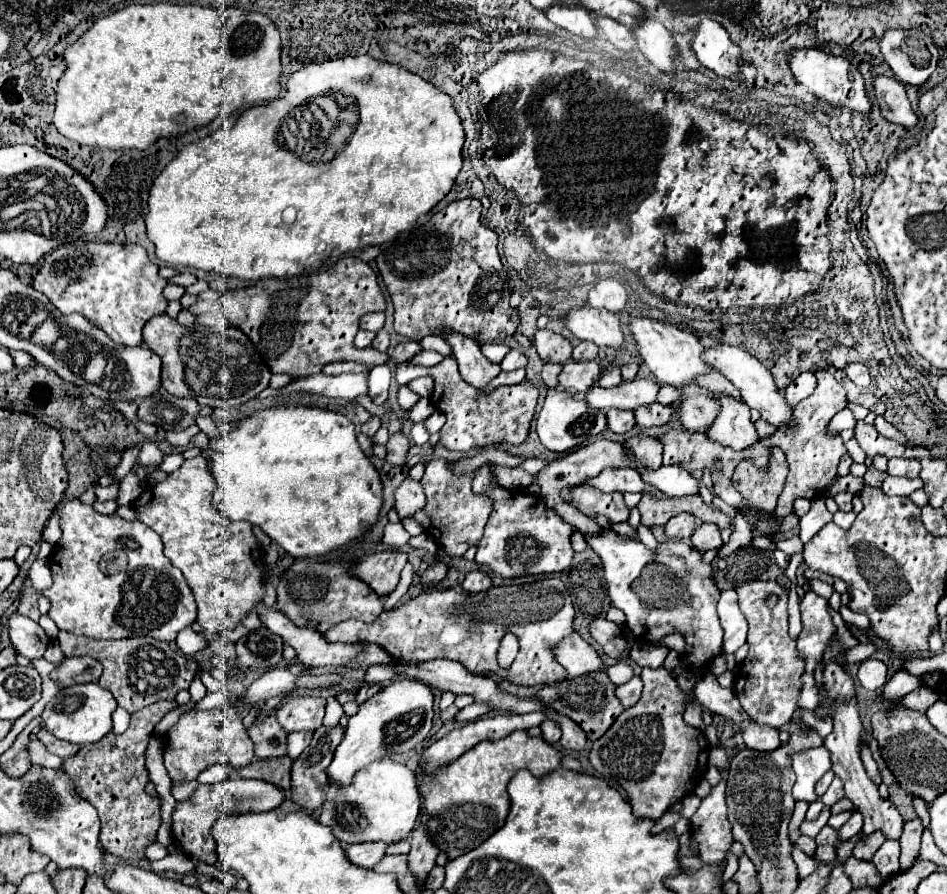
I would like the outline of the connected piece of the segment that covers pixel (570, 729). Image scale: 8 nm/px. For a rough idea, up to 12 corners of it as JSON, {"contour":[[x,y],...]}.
{"contour":[[560,715],[564,749],[582,751],[588,745],[586,733]]}

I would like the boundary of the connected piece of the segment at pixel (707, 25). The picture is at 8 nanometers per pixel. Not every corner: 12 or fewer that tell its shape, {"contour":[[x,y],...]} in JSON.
{"contour":[[716,21],[692,37],[698,61],[722,77],[740,77],[740,47]]}

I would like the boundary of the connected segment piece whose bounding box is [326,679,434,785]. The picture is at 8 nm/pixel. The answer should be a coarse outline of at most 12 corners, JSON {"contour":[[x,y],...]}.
{"contour":[[398,679],[360,705],[328,781],[412,751],[432,727],[432,689]]}

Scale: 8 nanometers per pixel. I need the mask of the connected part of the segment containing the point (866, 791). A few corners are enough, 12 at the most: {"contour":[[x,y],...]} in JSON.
{"contour":[[856,697],[834,703],[824,739],[845,797],[874,831],[900,839],[904,819],[866,775]]}

